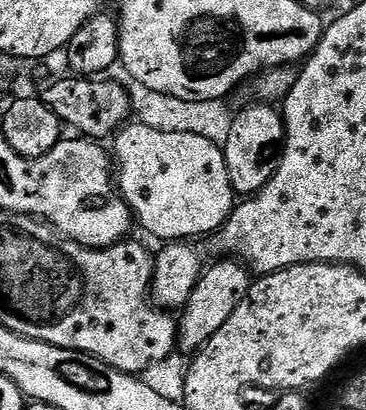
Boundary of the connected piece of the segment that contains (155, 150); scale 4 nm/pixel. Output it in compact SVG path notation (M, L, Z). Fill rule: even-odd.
M133 121L117 132L112 143L111 155L116 170L117 167L121 170L119 194L143 230L150 231L160 241L193 241L196 235L212 236L227 222L235 206L235 192L227 173L225 152L214 140L195 133L160 132Z

